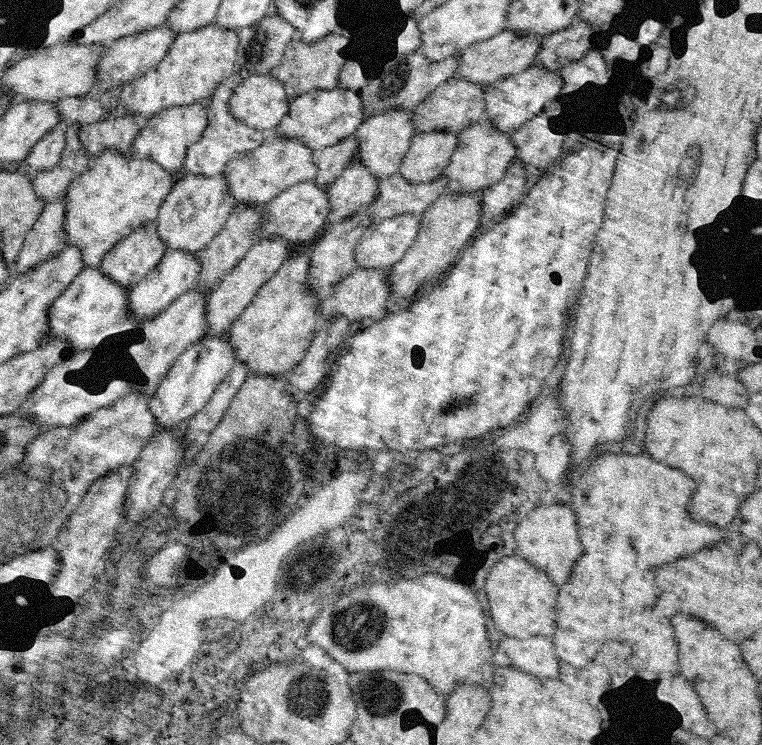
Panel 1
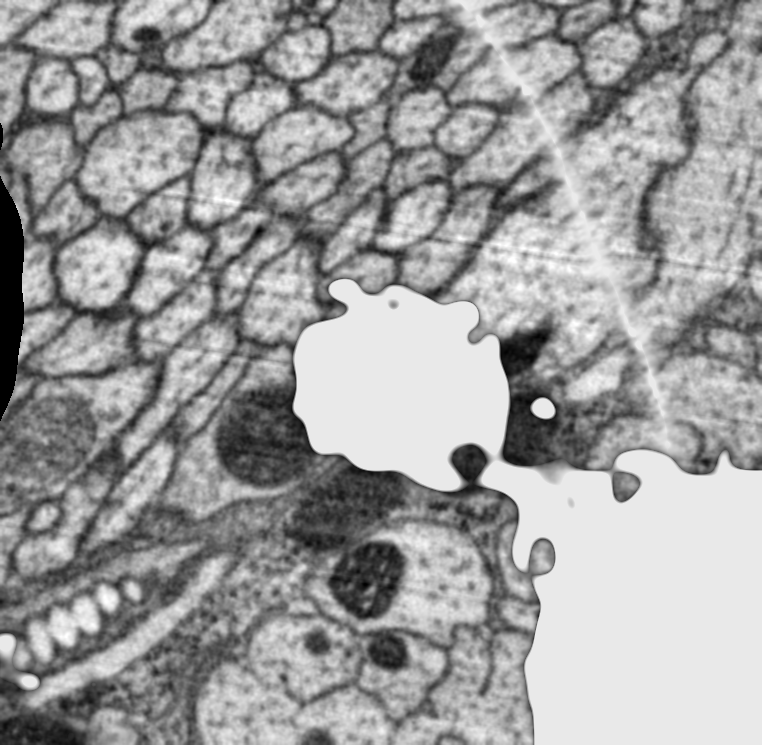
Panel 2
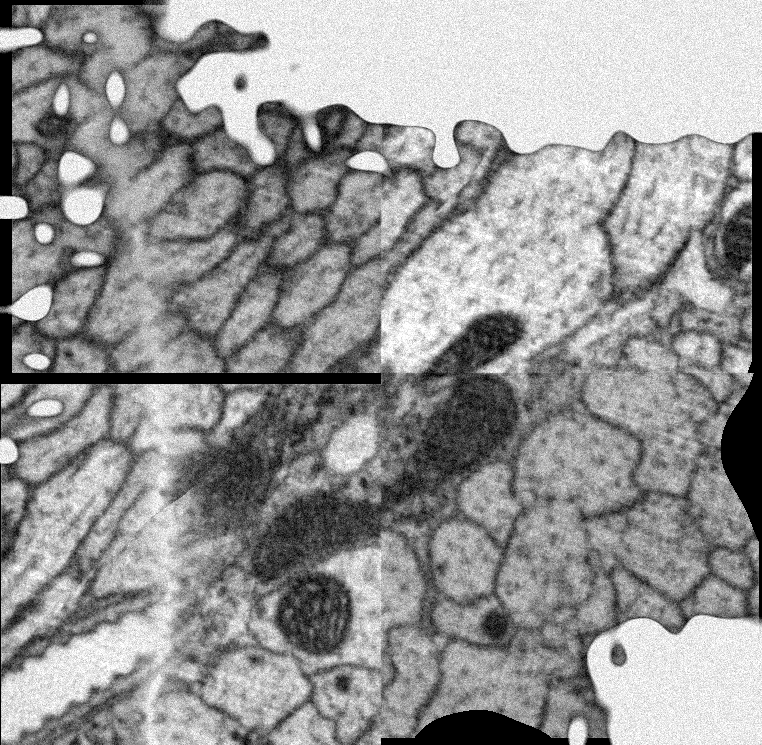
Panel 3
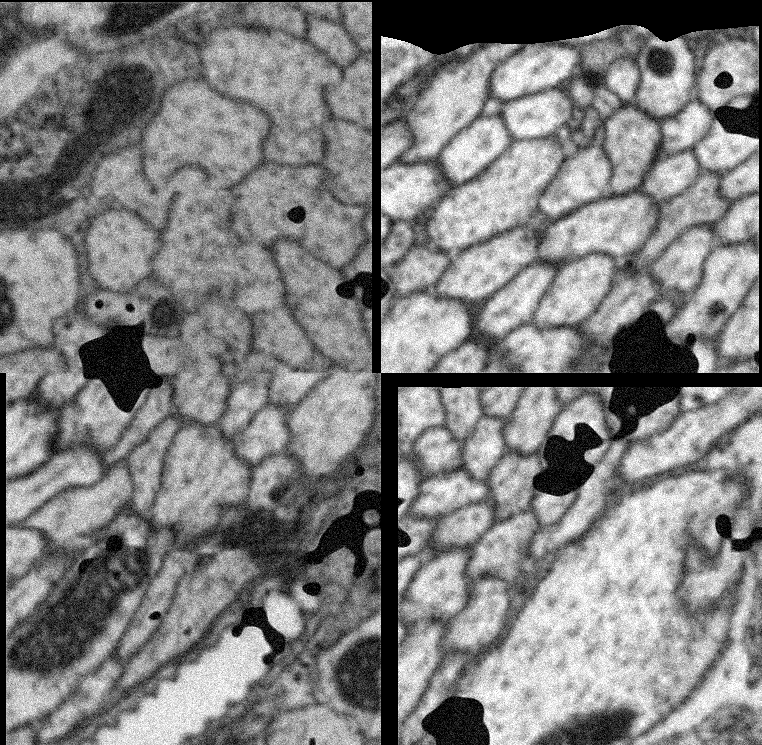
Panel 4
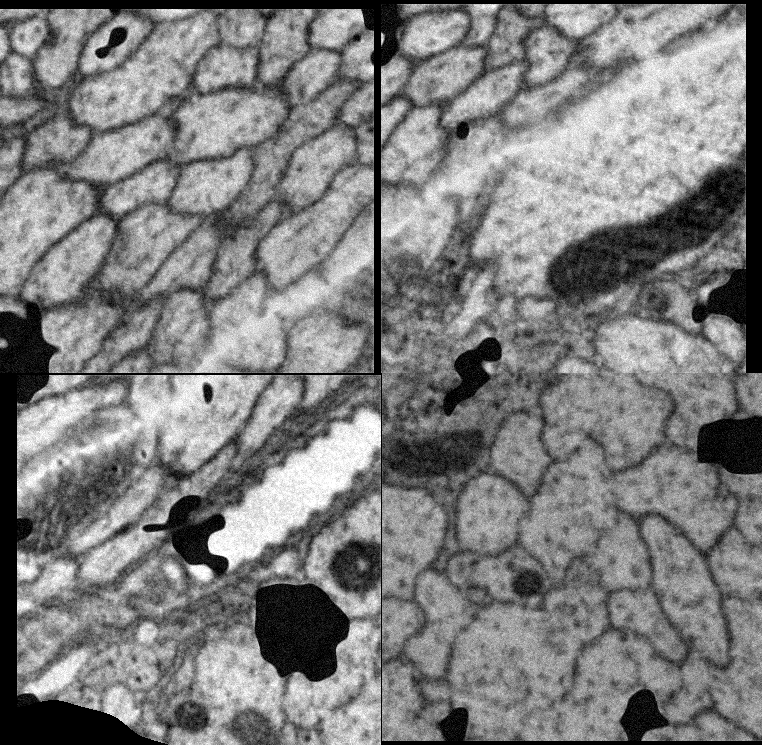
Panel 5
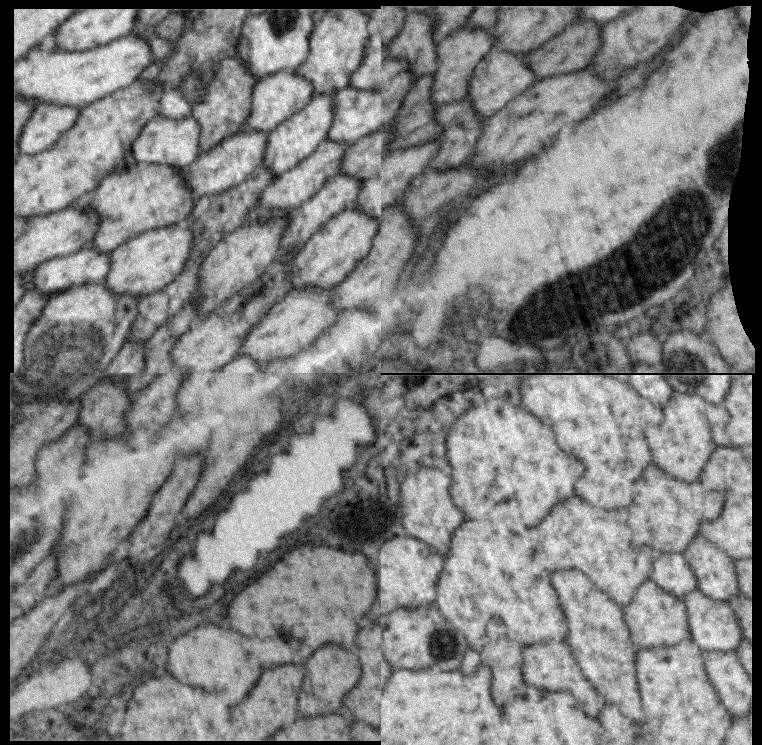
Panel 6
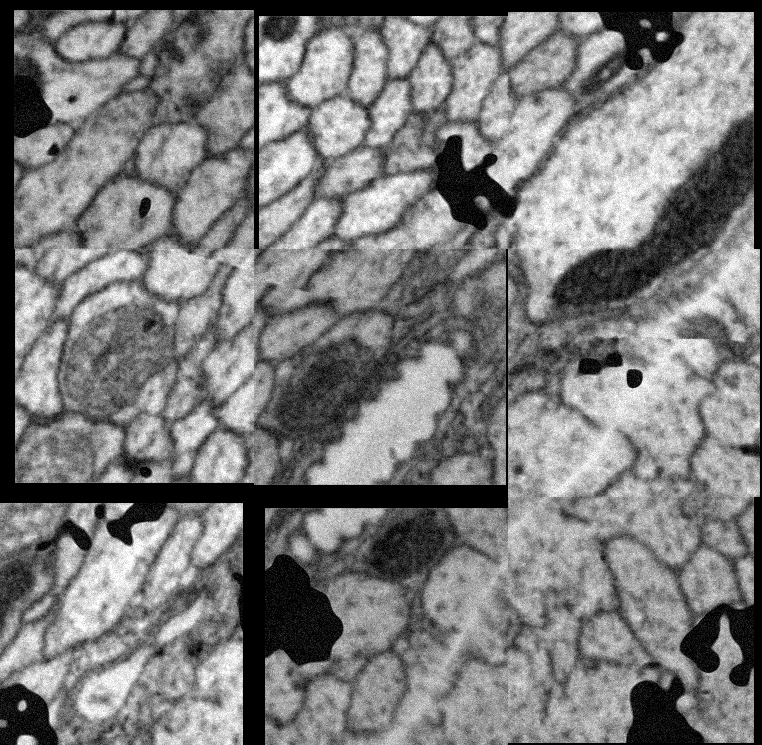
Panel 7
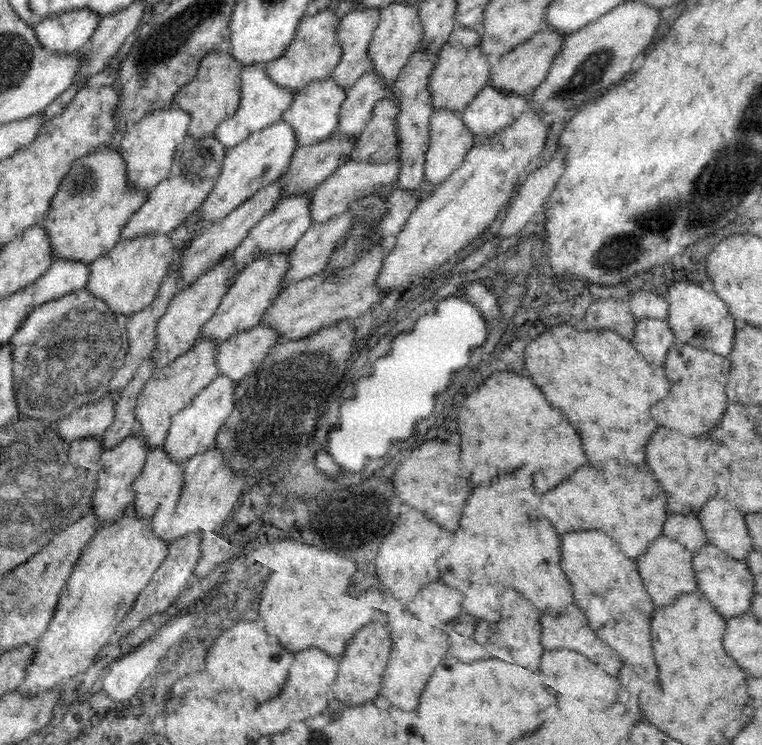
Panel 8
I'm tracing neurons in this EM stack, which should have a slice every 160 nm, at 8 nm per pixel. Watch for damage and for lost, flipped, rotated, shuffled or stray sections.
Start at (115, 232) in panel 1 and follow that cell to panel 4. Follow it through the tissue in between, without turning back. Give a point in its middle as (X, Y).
(419, 329)

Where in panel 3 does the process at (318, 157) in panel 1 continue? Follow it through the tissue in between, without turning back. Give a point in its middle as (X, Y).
(269, 199)

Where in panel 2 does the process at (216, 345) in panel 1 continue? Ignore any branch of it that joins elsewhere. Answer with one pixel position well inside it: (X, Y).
(191, 367)

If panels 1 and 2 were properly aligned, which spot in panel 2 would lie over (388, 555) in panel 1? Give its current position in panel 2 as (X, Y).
(410, 514)

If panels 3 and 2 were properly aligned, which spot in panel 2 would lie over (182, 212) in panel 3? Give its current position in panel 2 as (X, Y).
(259, 158)

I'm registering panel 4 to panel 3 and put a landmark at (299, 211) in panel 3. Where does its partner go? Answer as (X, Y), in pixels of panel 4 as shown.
(689, 276)

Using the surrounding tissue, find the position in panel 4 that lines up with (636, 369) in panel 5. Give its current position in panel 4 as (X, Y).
(230, 73)

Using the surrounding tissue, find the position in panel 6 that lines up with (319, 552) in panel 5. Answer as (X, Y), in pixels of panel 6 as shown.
(249, 609)

